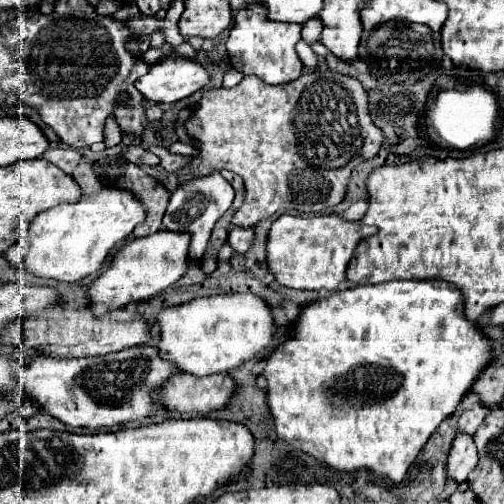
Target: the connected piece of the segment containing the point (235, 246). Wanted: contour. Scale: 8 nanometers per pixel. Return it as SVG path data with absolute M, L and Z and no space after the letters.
M233 227L227 237L231 249L235 255L245 255L247 249L253 245L253 229L243 229L243 227Z

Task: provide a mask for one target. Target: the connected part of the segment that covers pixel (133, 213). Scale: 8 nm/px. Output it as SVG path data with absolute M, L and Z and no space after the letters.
M103 189L77 203L45 209L19 227L19 233L27 241L25 271L43 279L81 281L83 277L97 273L111 247L121 239L127 239L143 219L145 209L141 203L129 191L121 189Z

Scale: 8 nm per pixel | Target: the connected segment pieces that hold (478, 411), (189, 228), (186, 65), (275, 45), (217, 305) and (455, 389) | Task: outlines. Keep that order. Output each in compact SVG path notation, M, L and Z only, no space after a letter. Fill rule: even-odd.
M475 403L471 409L463 411L459 421L457 421L457 431L459 433L467 433L467 435L473 435L477 431L477 427L483 423L485 415L487 415L489 409L485 409L485 405L481 407L481 403Z
M213 173L205 179L193 179L189 183L179 185L169 201L169 207L163 215L163 229L165 231L177 231L177 233L189 233L191 235L191 245L189 245L189 259L199 261L205 253L207 241L211 237L213 225L217 219L231 207L235 197L233 187L221 177L221 173Z
M167 57L151 65L135 87L147 101L175 103L209 83L209 73L193 59Z
M255 3L237 11L235 23L227 39L227 55L231 67L243 71L243 75L253 73L261 77L267 85L283 85L295 81L303 71L303 63L295 51L295 43L299 39L301 39L301 25L269 21L265 15L265 7Z
M253 293L211 295L189 303L167 307L157 315L159 339L155 343L161 359L177 365L179 373L197 377L213 373L229 373L243 361L253 359L273 341L275 325L267 303Z
M391 281L391 283L359 285L359 287L351 287L345 291L335 291L335 293L329 293L325 297L319 297L319 299L303 305L301 313L295 321L293 337L283 341L265 359L265 369L263 369L263 377L267 379L267 387L265 387L267 403L269 403L271 419L275 423L277 437L281 437L287 443L297 441L301 451L305 451L307 455L313 455L317 461L325 463L327 467L331 467L335 471L353 473L359 469L369 469L381 477L391 479L395 485L401 483L405 479L409 467L421 453L423 445L431 437L431 433L439 427L439 423L443 419L447 419L449 415L455 413L463 395L469 391L469 387L473 385L473 381L477 379L481 369L485 369L487 361L491 359L489 341L483 337L483 333L479 331L479 327L475 323L465 319L461 299L463 299L461 291L447 281ZM339 383L343 383L345 389L331 391L331 387L337 387Z

